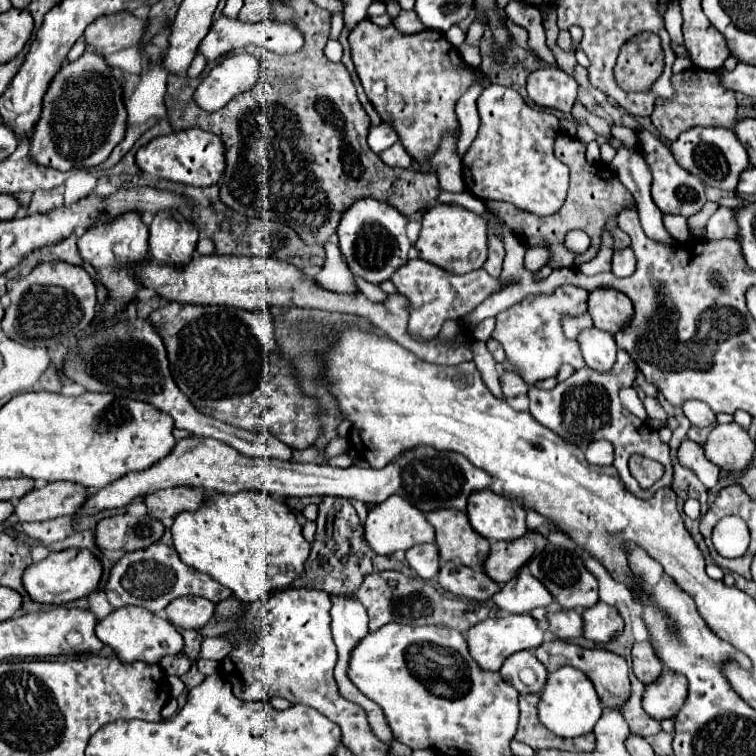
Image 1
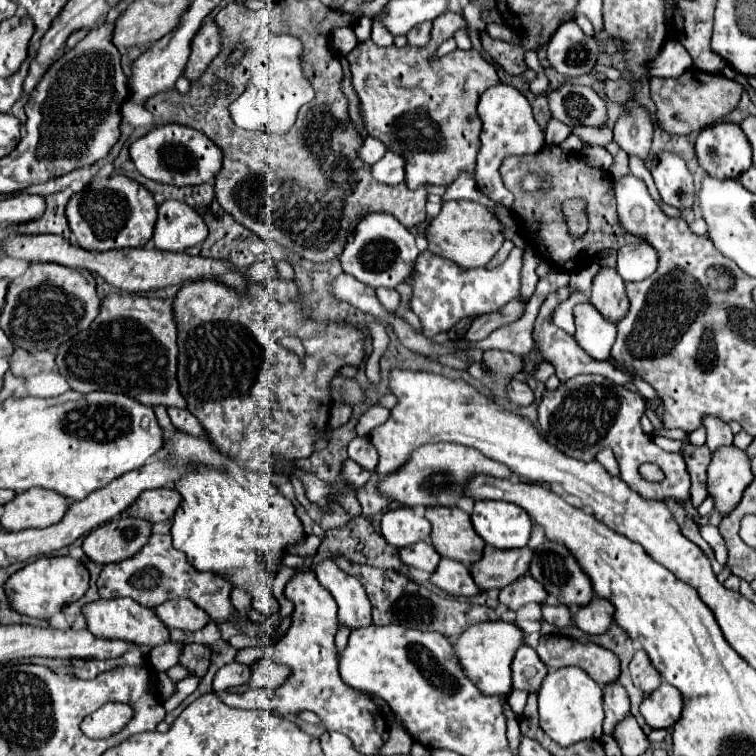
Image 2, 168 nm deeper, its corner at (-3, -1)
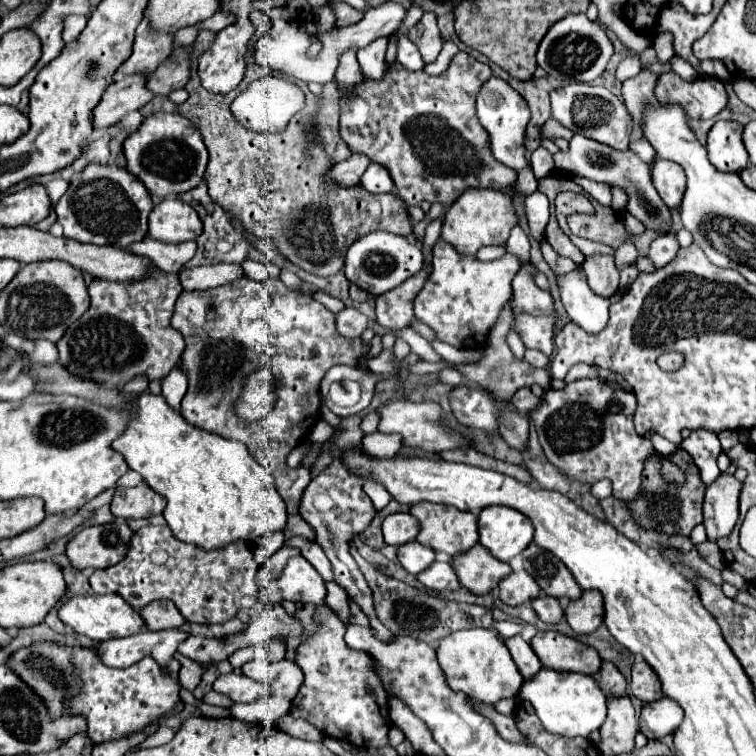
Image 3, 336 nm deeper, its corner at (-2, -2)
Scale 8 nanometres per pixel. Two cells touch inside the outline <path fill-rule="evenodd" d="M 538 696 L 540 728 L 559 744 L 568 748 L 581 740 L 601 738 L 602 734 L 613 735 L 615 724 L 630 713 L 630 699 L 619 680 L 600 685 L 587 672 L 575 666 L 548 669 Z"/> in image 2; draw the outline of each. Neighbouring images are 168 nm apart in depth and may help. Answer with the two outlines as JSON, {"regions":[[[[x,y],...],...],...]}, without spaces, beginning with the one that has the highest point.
{"regions":[[[[575,666],[548,669],[538,696],[538,715],[540,728],[559,744],[568,748],[581,740],[601,738],[604,722],[602,685],[588,676],[587,672]]],[[[619,680],[602,685],[604,722],[602,732],[613,735],[615,724],[624,720],[630,713],[630,699]]]]}

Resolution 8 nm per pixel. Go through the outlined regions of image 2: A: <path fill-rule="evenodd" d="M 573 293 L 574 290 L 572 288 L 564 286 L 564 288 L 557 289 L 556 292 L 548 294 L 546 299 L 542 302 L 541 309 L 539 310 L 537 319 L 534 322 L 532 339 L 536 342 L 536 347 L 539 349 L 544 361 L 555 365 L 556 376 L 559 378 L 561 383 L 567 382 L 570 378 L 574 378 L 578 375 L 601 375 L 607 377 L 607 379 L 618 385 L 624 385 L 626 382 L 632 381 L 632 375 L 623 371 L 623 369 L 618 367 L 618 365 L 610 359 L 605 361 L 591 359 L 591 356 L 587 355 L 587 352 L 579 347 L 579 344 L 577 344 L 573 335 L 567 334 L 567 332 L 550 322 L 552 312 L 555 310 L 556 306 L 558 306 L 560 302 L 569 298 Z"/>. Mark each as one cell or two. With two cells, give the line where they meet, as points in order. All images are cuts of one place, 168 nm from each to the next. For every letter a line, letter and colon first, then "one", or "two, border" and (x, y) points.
A: one

